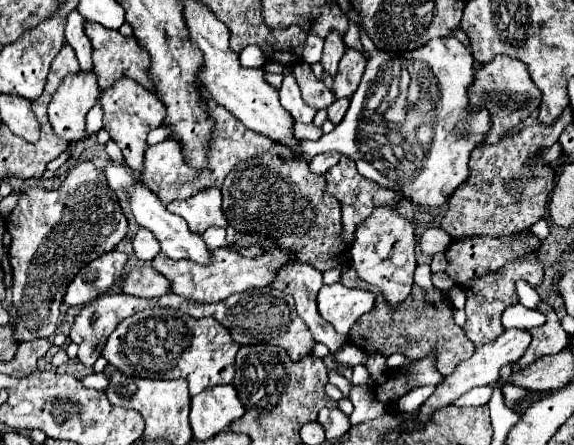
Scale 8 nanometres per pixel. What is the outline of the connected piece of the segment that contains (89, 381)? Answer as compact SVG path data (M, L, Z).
M93 373L93 375L85 375L83 379L81 379L81 383L85 385L85 387L95 387L95 389L101 389L101 391L105 391L107 389L107 379L103 377L103 373Z

